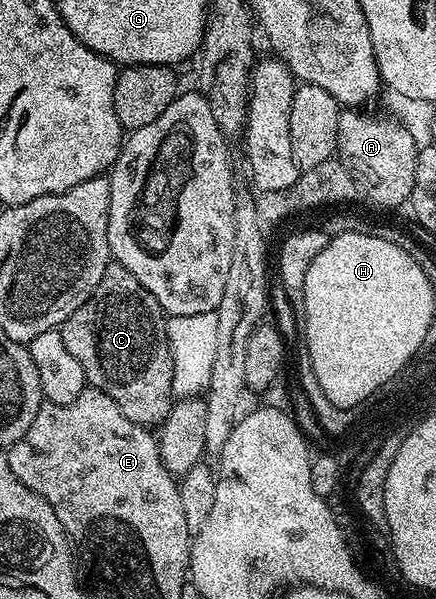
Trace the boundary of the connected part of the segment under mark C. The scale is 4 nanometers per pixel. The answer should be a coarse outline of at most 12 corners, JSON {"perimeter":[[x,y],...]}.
{"perimeter":[[110,263],[59,329],[127,419],[175,404],[155,295]]}

